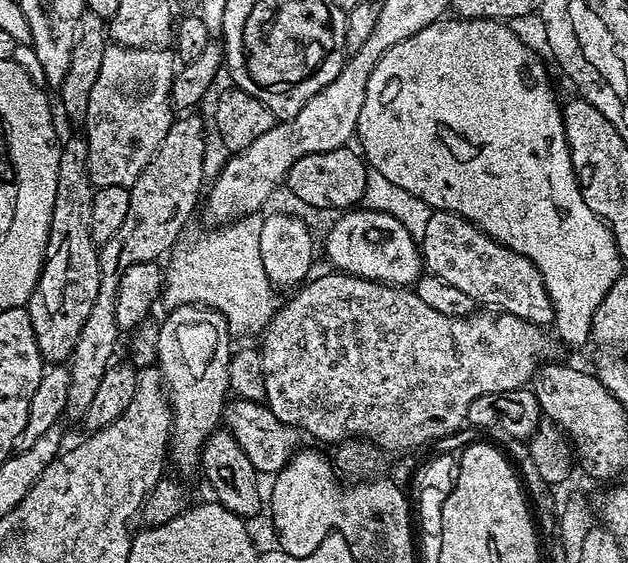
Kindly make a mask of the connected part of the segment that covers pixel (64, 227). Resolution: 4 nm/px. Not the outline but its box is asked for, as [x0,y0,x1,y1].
[26,137,99,364]

